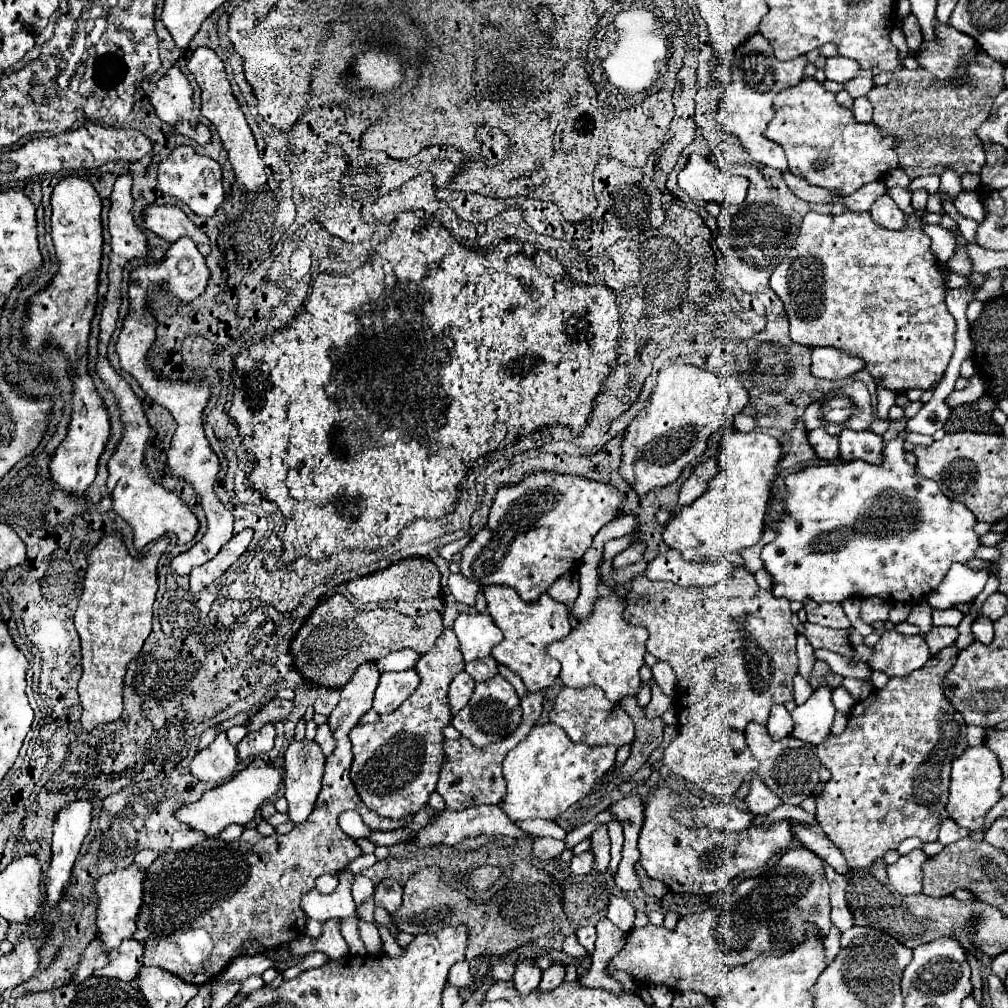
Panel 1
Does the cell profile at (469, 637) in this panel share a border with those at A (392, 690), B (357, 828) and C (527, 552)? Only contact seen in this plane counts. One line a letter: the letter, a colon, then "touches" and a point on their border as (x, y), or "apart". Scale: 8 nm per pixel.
A: apart
B: apart
C: apart

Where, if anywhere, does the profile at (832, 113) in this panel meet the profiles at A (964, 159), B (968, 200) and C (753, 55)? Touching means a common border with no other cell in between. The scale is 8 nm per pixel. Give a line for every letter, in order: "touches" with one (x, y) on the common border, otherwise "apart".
A: touches (893, 135)
B: apart
C: touches (772, 117)

